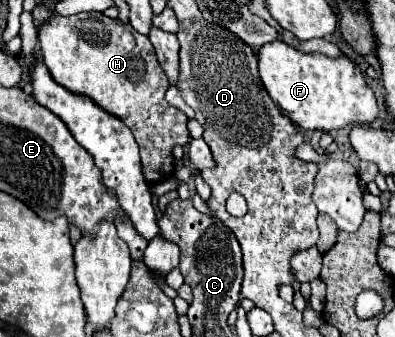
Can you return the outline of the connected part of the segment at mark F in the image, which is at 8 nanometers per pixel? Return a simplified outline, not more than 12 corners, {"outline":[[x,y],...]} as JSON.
{"outline":[[276,38],[258,70],[302,130],[370,124],[374,92],[344,56]]}

